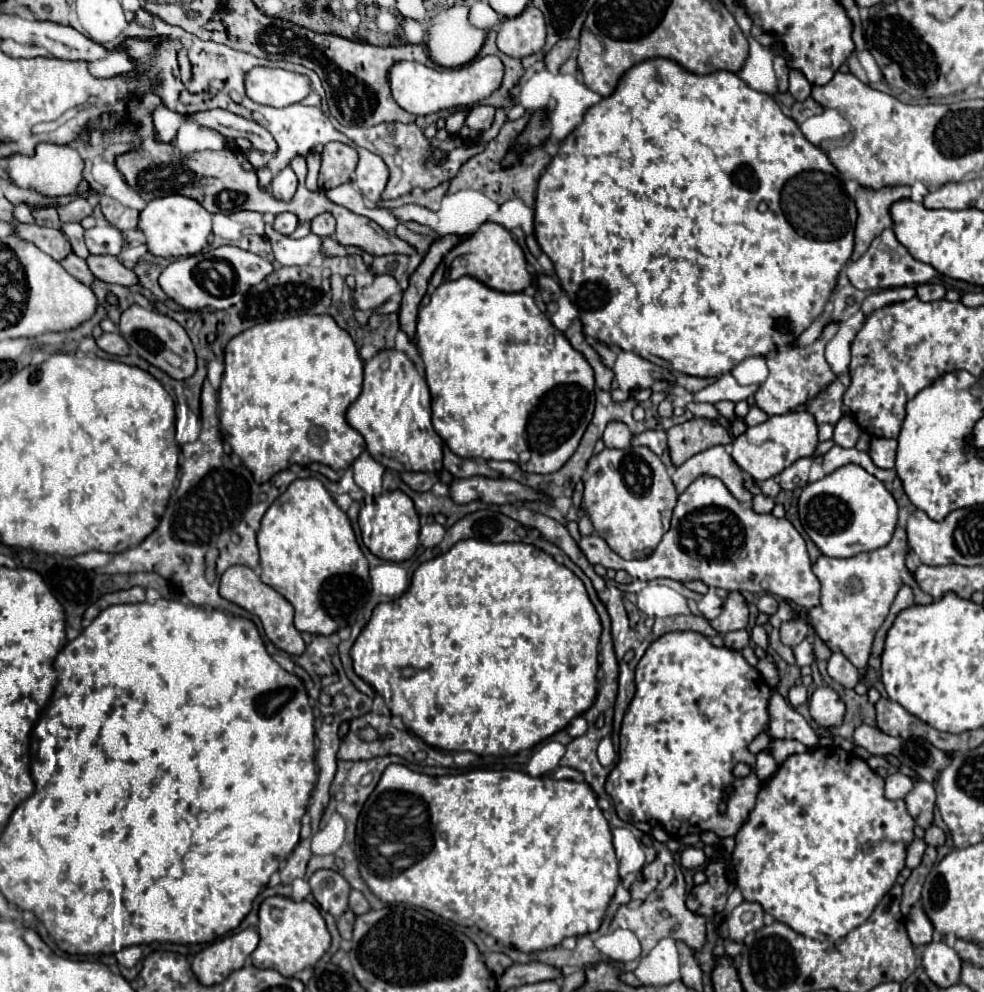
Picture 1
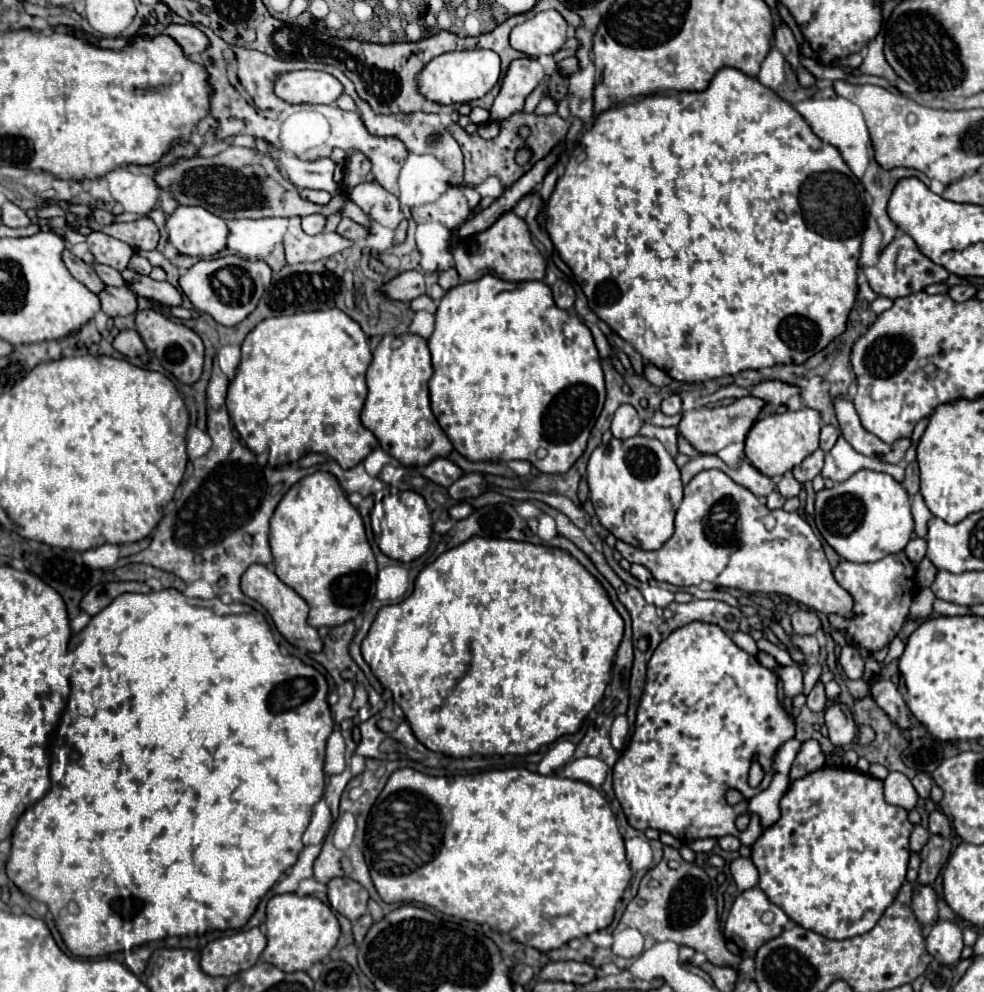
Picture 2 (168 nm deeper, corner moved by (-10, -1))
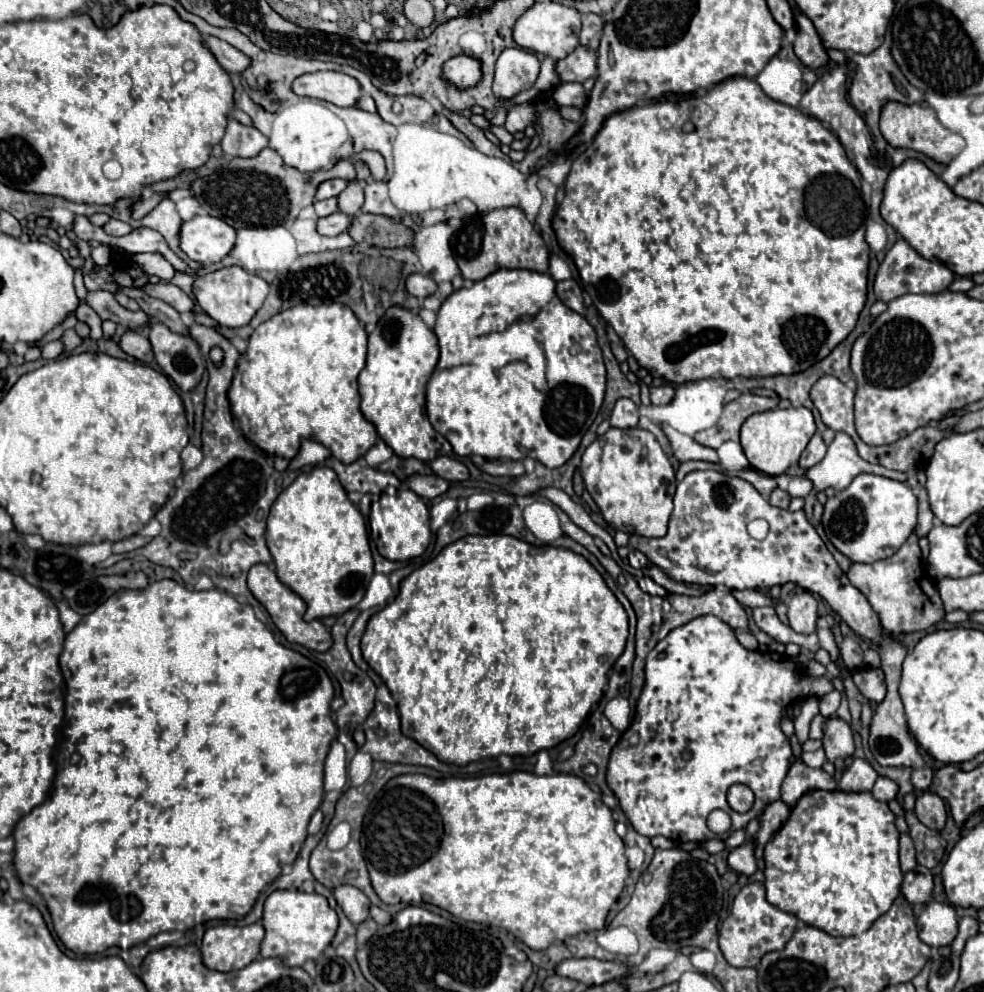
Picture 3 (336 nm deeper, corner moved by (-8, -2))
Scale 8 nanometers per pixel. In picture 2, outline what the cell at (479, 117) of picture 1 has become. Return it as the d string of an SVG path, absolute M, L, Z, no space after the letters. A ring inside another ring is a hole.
M531 57L513 59L501 81L499 95L495 97L495 103L491 107L495 121L501 121L511 113L521 111L527 95L541 83L543 77L545 77L545 71L537 59L531 59Z

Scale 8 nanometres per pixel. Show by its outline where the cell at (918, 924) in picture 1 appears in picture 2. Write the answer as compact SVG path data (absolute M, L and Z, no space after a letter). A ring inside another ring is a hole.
M913 883L913 913L921 925L933 925L937 921L937 895L931 885Z

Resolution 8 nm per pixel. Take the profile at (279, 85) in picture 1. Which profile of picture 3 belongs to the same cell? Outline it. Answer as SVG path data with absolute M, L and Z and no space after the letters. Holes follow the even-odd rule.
M313 72L293 80L293 92L297 96L309 96L327 100L335 106L353 106L361 96L361 88L355 78L339 72Z

